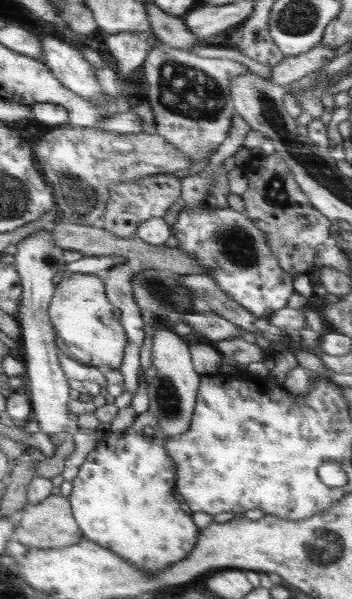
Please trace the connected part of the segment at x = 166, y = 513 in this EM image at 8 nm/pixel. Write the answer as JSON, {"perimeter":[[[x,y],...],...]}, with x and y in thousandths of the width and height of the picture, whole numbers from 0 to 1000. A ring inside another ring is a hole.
{"perimeter":[[[418,684],[381,698],[378,708],[344,731],[324,731],[313,720],[298,723],[202,801],[207,816],[193,828],[207,863],[244,900],[276,905],[287,913],[358,933],[378,948],[429,960],[486,947],[500,937],[523,935],[557,912],[568,885],[545,870],[545,856],[517,853],[494,833],[489,821],[503,795],[489,766],[472,755],[472,728],[446,711],[443,696]]]}

